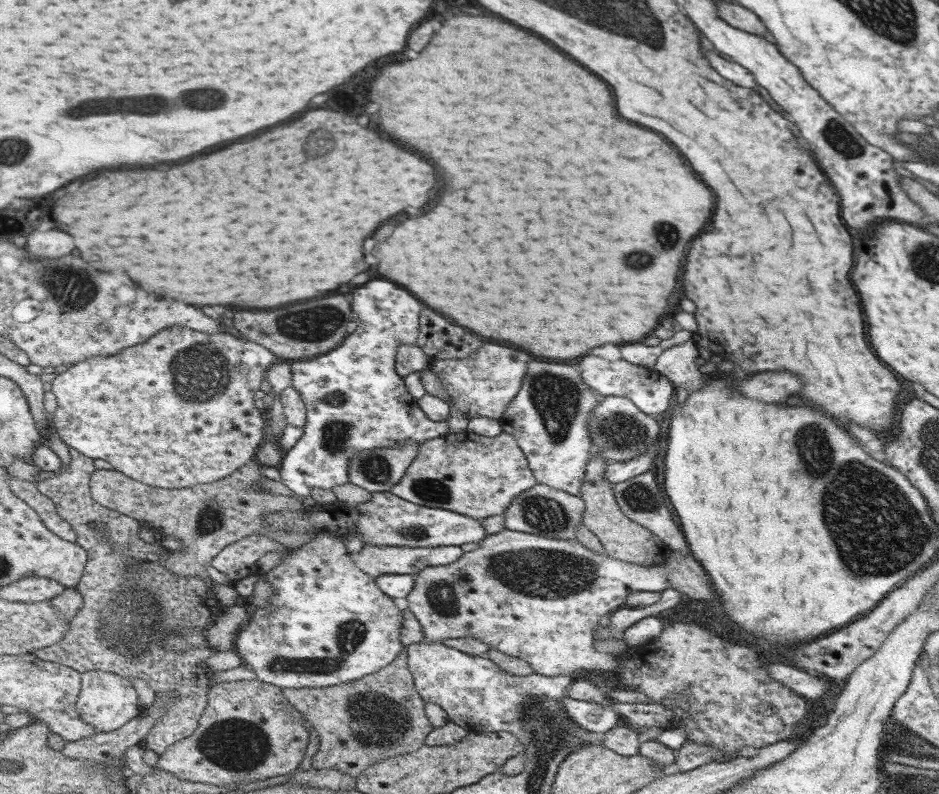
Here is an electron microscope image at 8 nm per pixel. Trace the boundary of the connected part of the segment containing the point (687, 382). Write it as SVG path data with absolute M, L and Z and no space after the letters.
M693 338L686 342L665 348L651 366L662 374L675 388L685 388L687 395L702 387L701 373L693 360L698 357L698 347L693 344Z

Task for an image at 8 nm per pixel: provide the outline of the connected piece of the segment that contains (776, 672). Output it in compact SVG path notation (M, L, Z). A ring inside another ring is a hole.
M784 662L781 664L769 664L766 666L769 675L777 683L781 683L783 687L789 687L799 697L809 700L823 700L827 698L828 686L825 686L824 679L817 679L814 675L809 675L803 670L789 664L786 666Z

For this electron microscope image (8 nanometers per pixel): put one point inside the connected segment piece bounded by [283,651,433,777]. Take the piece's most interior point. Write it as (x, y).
(379, 716)

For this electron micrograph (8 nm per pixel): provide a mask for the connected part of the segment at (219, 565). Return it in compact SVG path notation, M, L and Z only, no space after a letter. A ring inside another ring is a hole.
M264 534L247 535L240 541L227 545L215 558L213 566L237 583L247 577L248 568L258 566L261 557L274 550L287 549L287 546Z

